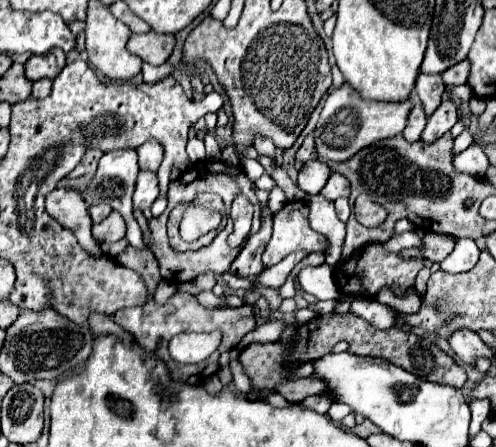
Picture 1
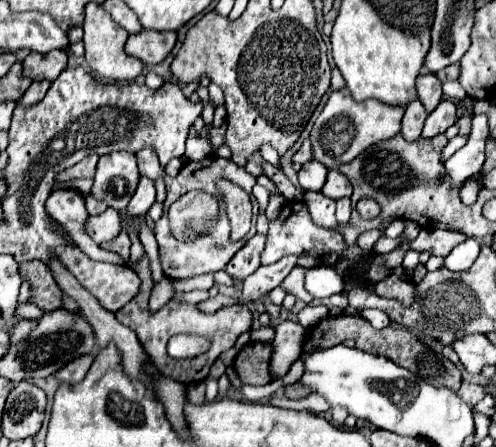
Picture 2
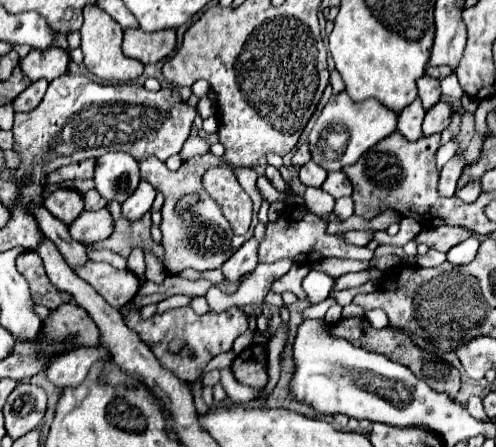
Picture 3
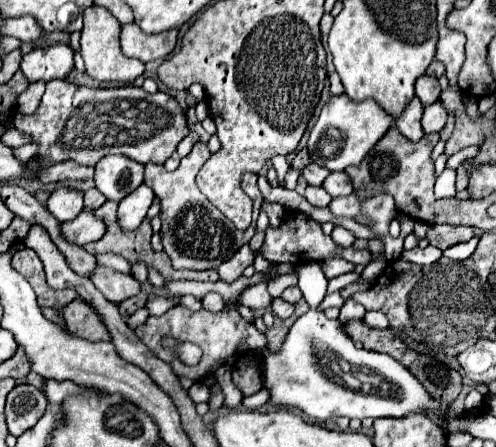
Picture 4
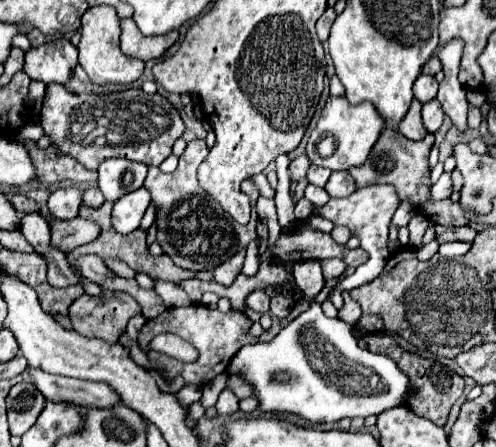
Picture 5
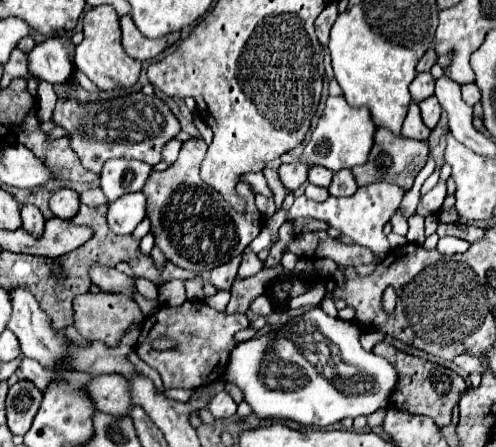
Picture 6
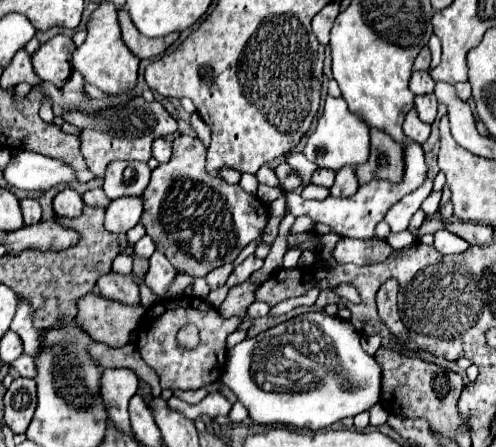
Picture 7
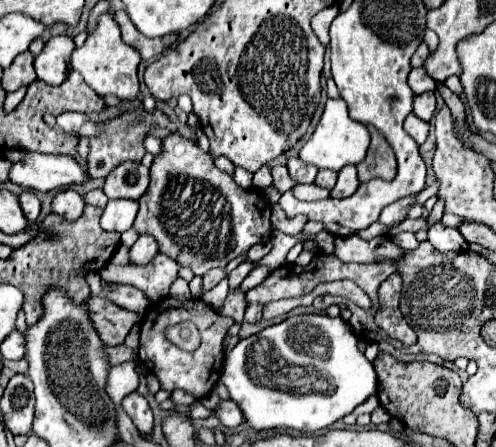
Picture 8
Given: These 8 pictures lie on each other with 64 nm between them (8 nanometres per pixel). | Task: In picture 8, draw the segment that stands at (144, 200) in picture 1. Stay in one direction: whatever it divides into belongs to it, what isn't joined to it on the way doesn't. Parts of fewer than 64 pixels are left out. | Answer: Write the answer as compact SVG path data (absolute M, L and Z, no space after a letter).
M110 200L108 206L104 208L102 214L102 228L104 230L114 230L114 232L124 232L132 228L134 220L138 214L138 202L136 200Z

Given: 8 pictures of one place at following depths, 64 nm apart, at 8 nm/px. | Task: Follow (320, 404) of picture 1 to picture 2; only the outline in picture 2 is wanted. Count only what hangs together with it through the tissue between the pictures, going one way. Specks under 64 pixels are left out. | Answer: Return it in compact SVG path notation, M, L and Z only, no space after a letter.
M310 394L299 400L291 400L287 397L273 398L270 404L275 407L293 410L309 410L313 412L325 412L330 409L329 403L320 395Z

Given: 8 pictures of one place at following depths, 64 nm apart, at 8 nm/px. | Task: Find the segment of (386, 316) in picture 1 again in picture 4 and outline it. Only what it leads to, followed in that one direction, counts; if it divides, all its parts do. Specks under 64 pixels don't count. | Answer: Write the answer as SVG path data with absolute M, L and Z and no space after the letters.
M374 310L374 312L366 312L364 322L368 322L372 328L388 328L388 318L384 312Z

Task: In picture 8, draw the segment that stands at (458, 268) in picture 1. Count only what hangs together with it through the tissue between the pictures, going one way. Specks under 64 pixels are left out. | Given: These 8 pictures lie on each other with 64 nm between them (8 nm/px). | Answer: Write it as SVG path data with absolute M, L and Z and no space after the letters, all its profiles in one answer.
M434 224L428 228L428 238L432 246L440 252L462 252L468 250L468 242L460 236L456 228L446 228L442 224Z

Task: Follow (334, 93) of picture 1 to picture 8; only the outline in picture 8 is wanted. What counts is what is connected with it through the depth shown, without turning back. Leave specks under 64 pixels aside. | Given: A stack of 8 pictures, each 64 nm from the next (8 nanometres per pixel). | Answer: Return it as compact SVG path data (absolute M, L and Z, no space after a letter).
M342 98L328 100L326 110L314 130L314 136L300 150L300 158L304 162L314 164L316 168L330 168L330 170L338 172L346 164L362 162L366 156L368 144L370 144L370 134L368 134L366 126L348 116L348 108L346 108L344 100Z

